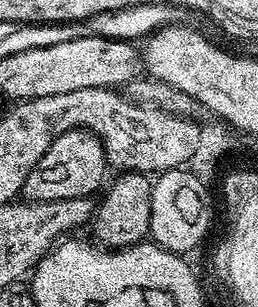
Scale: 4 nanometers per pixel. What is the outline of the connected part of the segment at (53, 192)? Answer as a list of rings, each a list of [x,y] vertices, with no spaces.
[[[71,129],[50,143],[46,155],[42,155],[42,159],[38,159],[30,171],[22,193],[30,201],[65,201],[75,197],[92,197],[101,192],[105,184],[104,172],[109,172],[109,169],[100,139],[87,129]]]

